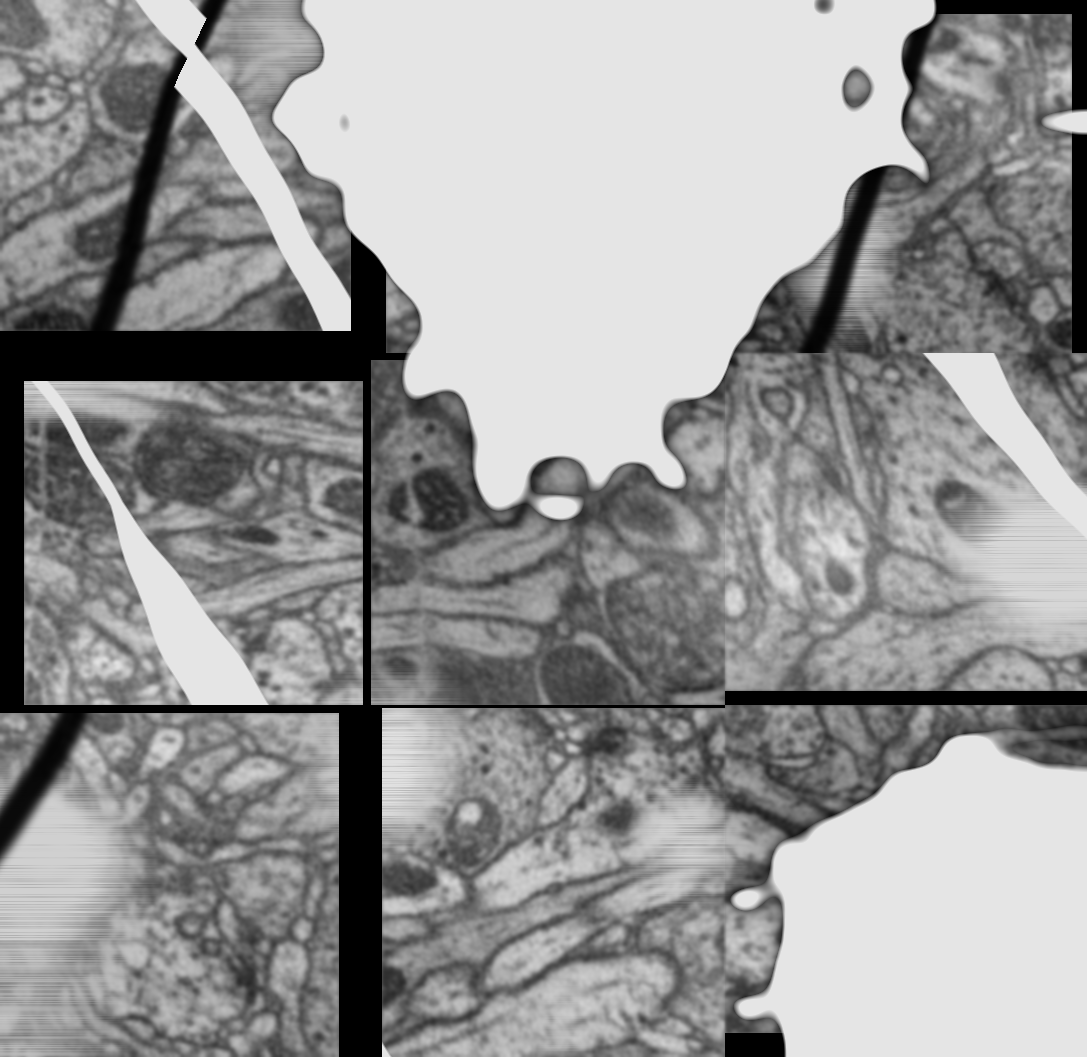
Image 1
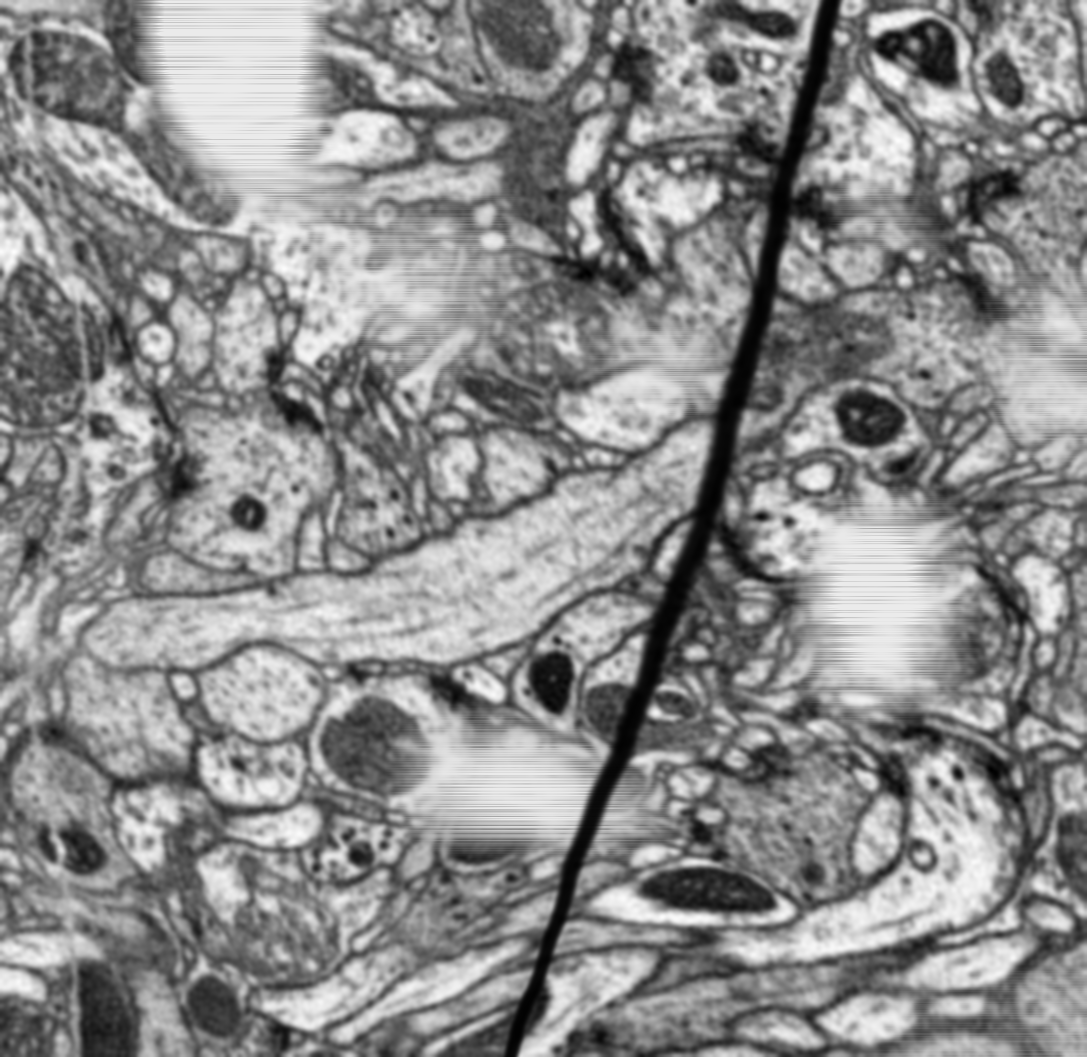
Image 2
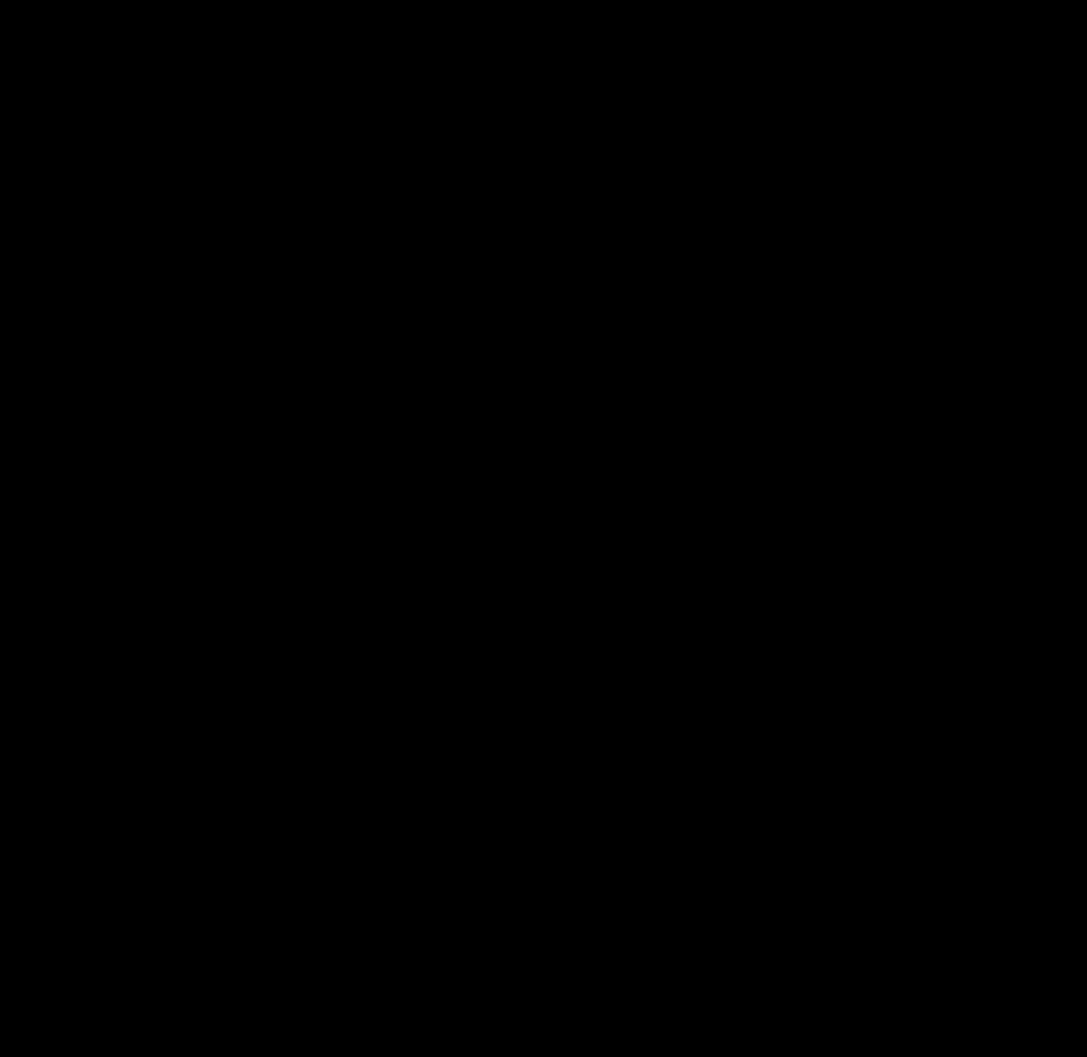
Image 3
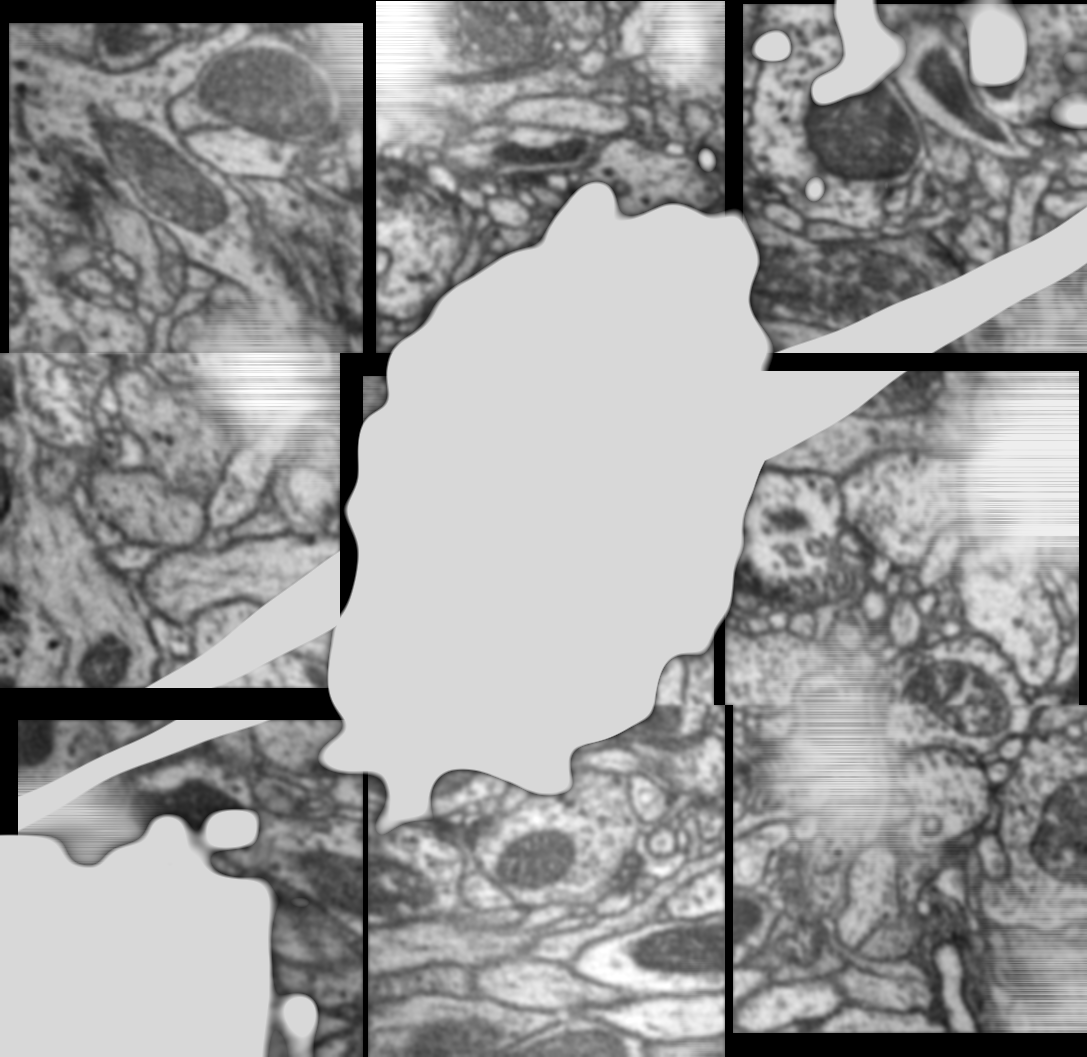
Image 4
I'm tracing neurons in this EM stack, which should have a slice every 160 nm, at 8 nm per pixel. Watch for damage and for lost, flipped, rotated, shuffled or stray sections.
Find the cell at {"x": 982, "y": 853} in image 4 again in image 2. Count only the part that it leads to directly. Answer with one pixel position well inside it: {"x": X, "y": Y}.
{"x": 1042, "y": 915}

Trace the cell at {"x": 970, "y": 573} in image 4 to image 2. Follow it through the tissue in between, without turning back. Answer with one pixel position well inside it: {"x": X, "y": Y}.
{"x": 1050, "y": 599}

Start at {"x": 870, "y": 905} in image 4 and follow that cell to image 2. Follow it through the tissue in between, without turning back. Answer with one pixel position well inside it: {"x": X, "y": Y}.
{"x": 881, "y": 841}

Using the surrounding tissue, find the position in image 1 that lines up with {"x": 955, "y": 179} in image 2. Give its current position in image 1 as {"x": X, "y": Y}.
{"x": 986, "y": 175}

